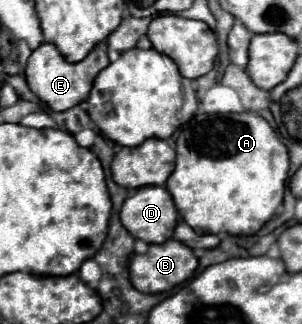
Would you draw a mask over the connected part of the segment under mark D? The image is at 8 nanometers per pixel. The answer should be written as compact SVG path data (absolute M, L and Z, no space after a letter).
M148 186L134 190L126 198L120 220L134 238L148 244L162 244L172 238L178 212L164 186Z

